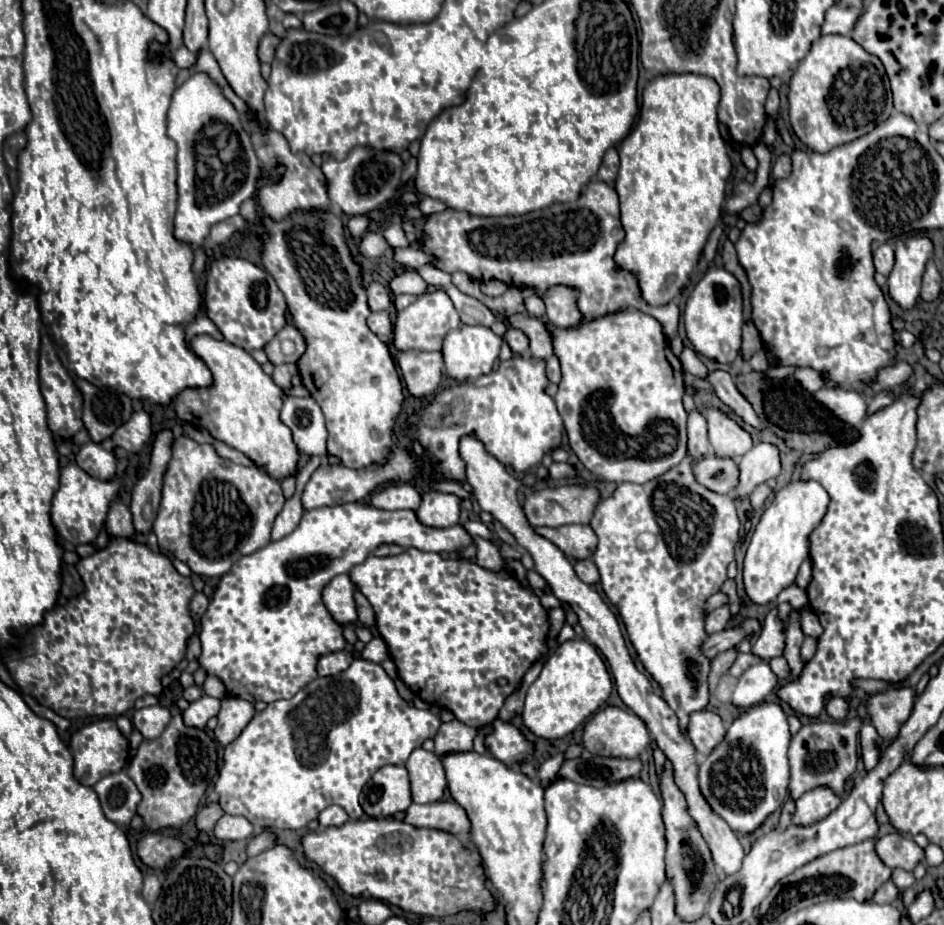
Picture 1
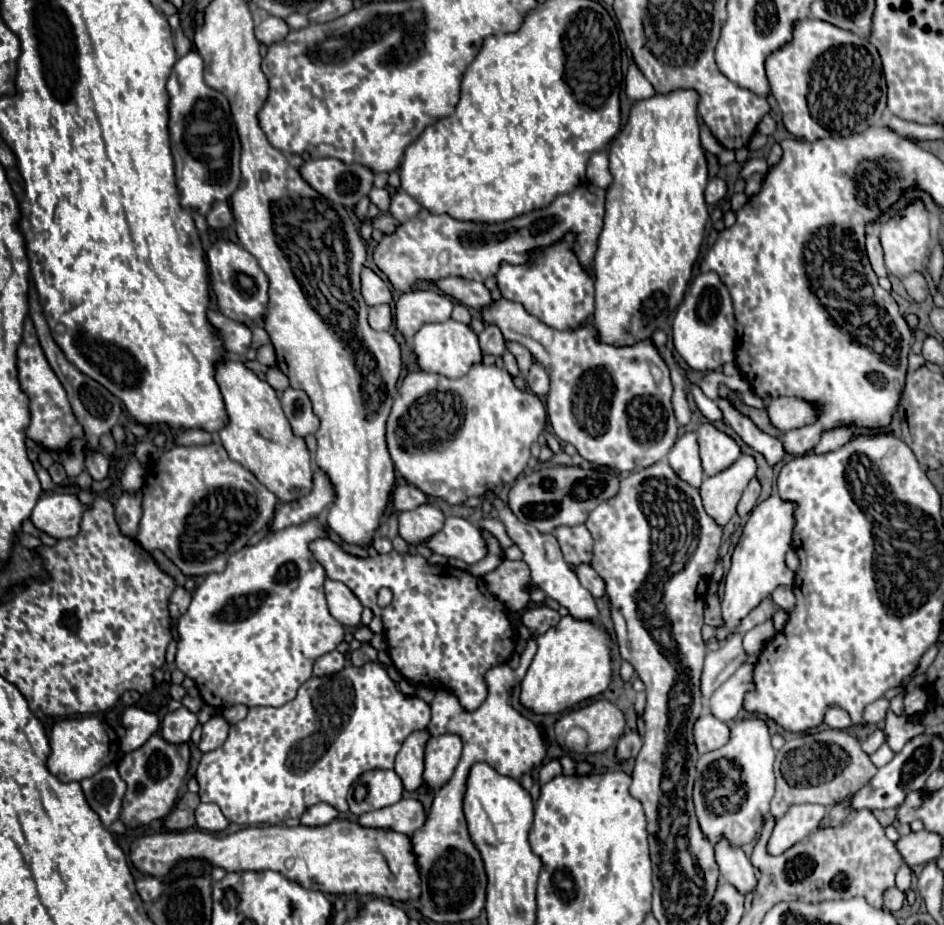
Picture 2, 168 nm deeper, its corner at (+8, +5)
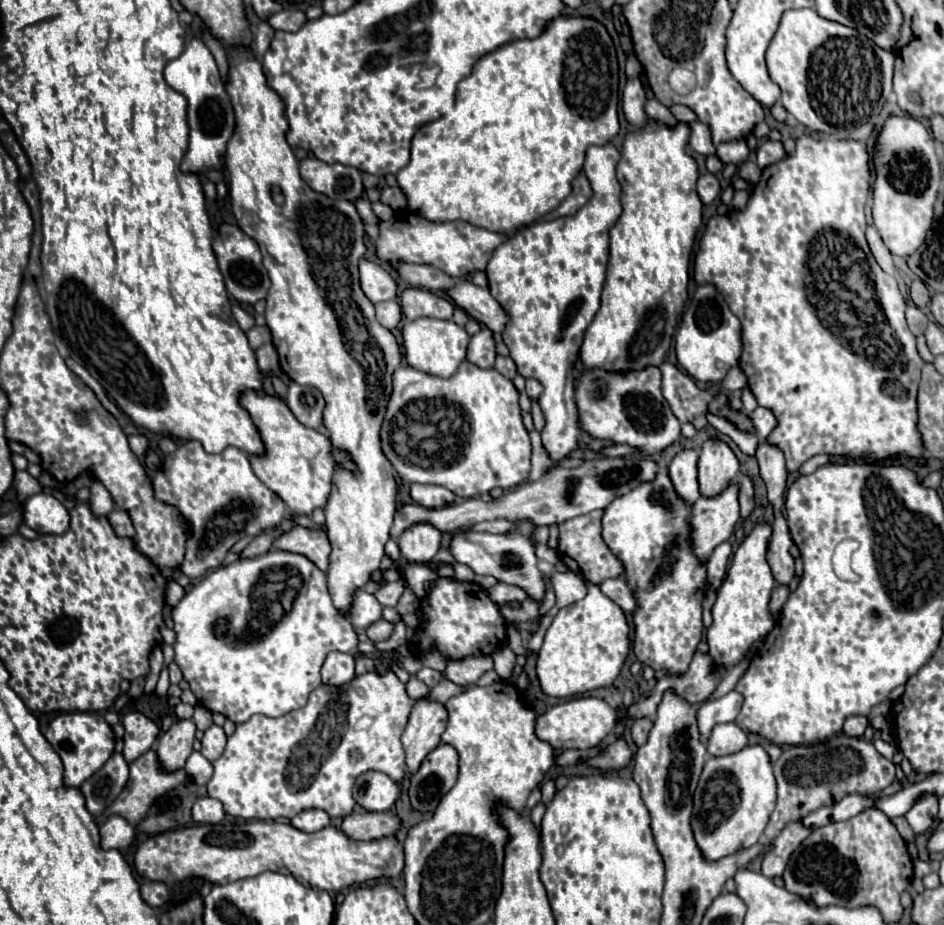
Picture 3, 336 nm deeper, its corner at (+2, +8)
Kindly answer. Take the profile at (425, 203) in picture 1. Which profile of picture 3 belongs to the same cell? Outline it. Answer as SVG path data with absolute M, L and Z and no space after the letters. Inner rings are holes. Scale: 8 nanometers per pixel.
M388 186L382 188L382 192L380 192L380 202L392 206L396 212L408 208L408 200L406 200L404 192L402 192L398 186L394 186L394 188L388 188Z

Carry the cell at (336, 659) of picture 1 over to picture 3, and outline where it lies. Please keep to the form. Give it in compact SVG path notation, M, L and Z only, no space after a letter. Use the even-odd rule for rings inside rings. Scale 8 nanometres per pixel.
M330 652L322 666L322 682L342 686L354 678L354 658L342 652Z

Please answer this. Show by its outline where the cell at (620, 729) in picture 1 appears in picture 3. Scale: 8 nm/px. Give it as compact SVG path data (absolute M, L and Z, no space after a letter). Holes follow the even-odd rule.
M574 698L560 702L552 706L546 714L538 716L536 734L538 738L550 742L554 748L586 750L600 744L614 730L616 718L618 718L618 710L612 708L608 702L604 702L602 698Z

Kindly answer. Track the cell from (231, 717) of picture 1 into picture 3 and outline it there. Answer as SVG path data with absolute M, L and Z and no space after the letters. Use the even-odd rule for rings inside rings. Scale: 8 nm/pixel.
M212 724L206 732L204 732L204 738L202 738L202 754L212 762L216 758L222 756L224 752L224 746L226 746L226 732L222 726L216 726Z

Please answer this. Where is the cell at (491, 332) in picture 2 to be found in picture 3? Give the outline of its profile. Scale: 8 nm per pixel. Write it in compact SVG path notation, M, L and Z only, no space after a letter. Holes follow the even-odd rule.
M482 326L482 330L470 338L466 360L474 362L476 366L482 366L482 368L492 368L494 358L496 358L494 334L492 334L490 328Z

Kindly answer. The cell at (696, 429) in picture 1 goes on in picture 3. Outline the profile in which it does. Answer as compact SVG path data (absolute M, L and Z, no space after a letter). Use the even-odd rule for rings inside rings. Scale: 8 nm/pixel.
M692 448L680 450L670 462L668 470L678 494L682 494L686 502L694 504L702 496L698 486L698 452Z

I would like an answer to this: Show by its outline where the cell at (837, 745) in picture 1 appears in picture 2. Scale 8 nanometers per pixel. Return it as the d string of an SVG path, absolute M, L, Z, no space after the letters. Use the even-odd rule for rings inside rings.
M822 729L818 733L804 737L798 735L786 741L784 747L776 753L774 775L776 793L772 799L770 813L778 821L792 805L818 803L830 807L836 801L854 795L876 775L876 767L870 757L862 751L856 737L840 729Z

